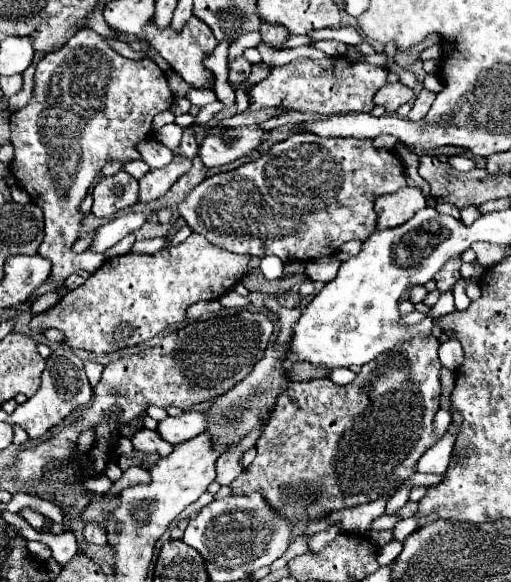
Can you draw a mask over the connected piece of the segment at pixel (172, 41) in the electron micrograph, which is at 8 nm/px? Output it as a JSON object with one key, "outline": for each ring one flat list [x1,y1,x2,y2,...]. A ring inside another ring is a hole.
{"outline":[[191,16,187,26,183,26,183,30,175,30,173,26,167,28,159,28,155,24,155,20,149,20,147,26,143,28,143,38,171,64,171,68,191,86,195,88,213,88,213,74,209,70,203,68,203,58,207,58,215,46,217,46,217,38,213,36,211,28,197,16]]}

